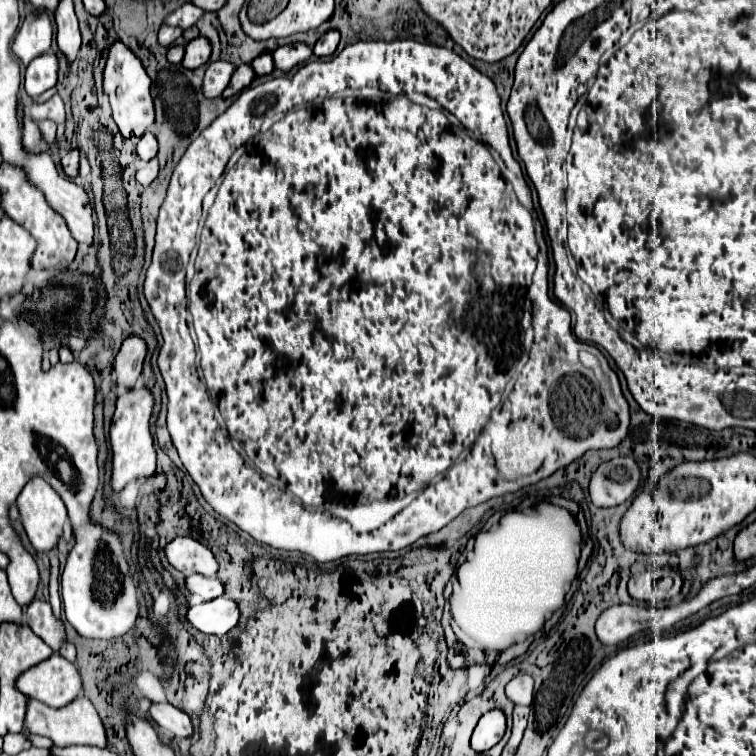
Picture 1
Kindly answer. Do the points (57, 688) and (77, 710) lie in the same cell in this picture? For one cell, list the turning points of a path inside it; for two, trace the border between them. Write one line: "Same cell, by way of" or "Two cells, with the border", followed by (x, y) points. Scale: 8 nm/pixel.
Two cells, with the border (31, 699), (37, 699), (48, 705), (48, 707), (61, 709), (82, 695)

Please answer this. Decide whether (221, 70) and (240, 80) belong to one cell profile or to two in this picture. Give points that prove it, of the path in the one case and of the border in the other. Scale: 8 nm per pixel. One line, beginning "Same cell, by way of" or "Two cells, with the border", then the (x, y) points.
Two cells, with the border (222, 96), (224, 89), (228, 87), (230, 81), (232, 80), (232, 75), (236, 70), (236, 66)

